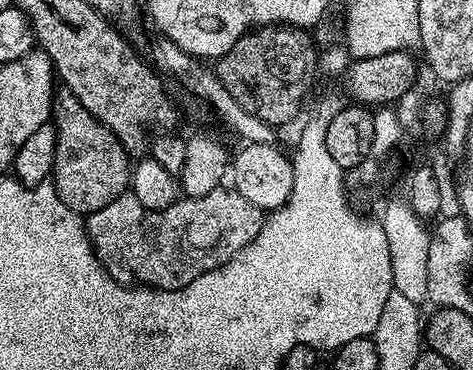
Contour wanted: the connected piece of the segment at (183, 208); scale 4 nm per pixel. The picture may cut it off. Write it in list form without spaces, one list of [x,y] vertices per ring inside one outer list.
[[[223,186],[212,190],[212,194],[179,198],[167,208],[145,208],[138,201],[133,191],[127,190],[108,206],[89,213],[84,220],[86,234],[94,247],[94,255],[102,263],[114,280],[127,286],[145,286],[176,290],[188,286],[200,274],[208,274],[208,270],[216,270],[224,262],[228,262],[241,248],[248,246],[260,234],[264,223],[263,209],[252,206],[248,198],[235,192],[233,187]]]

